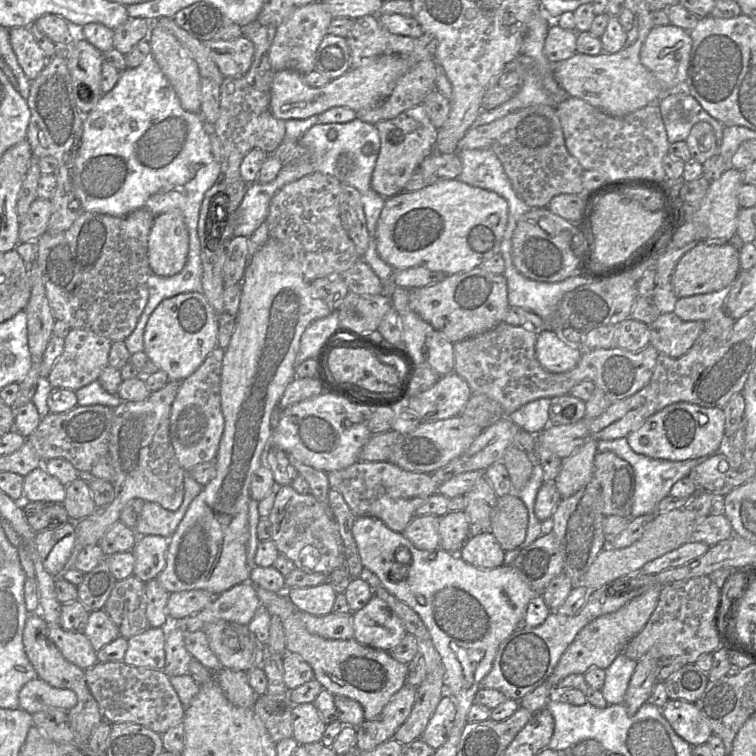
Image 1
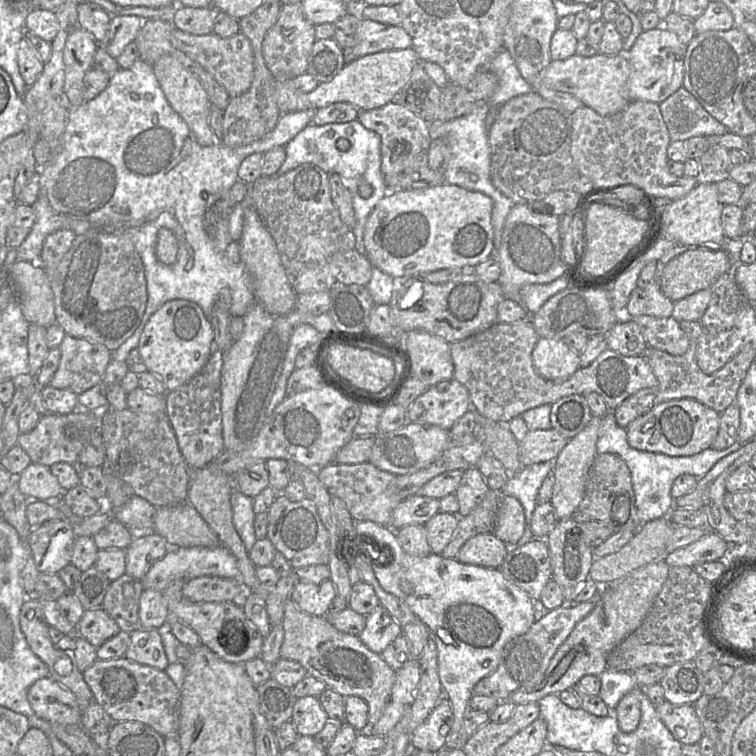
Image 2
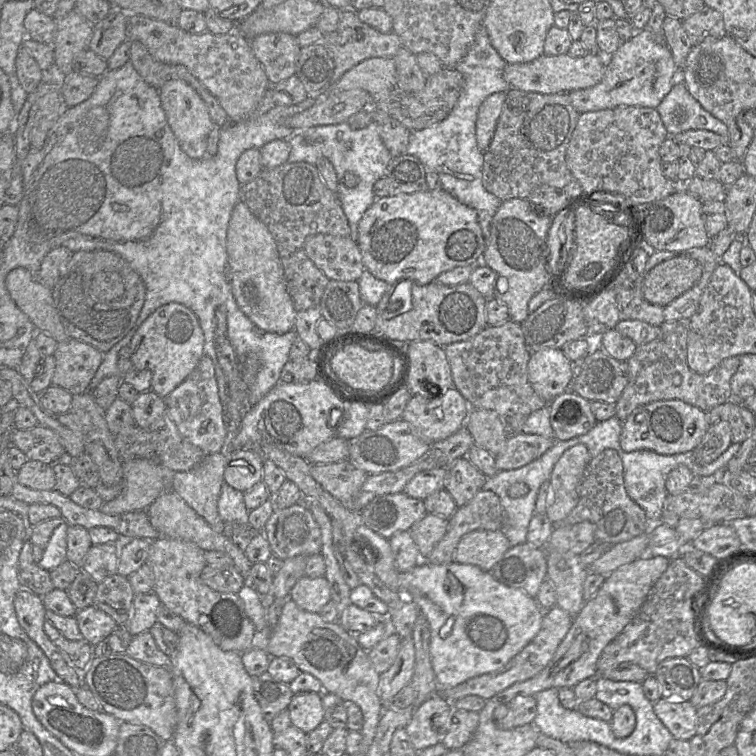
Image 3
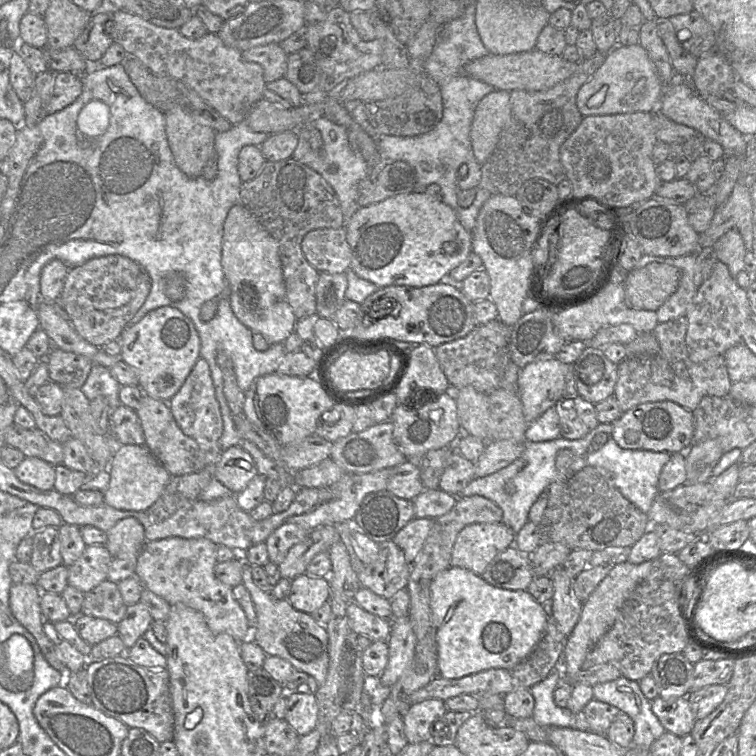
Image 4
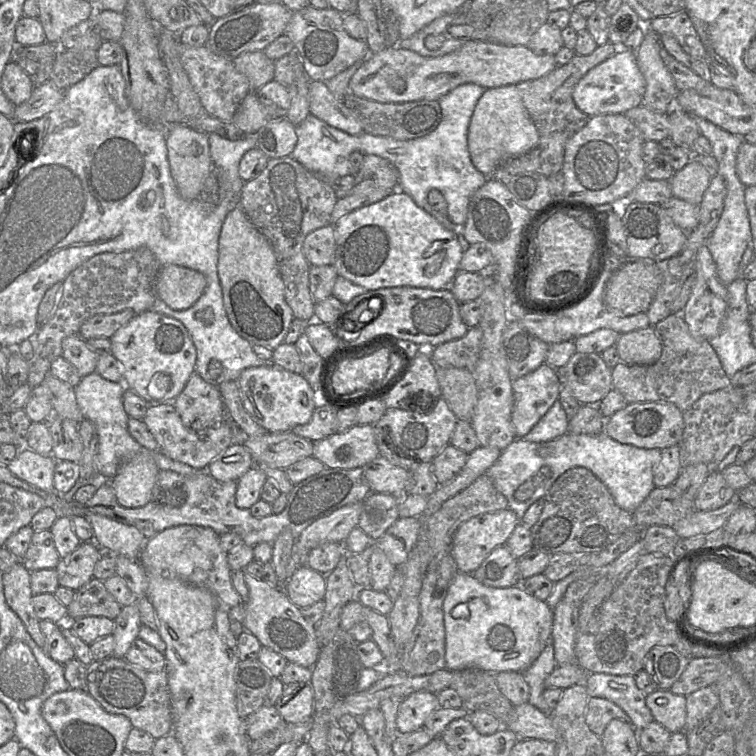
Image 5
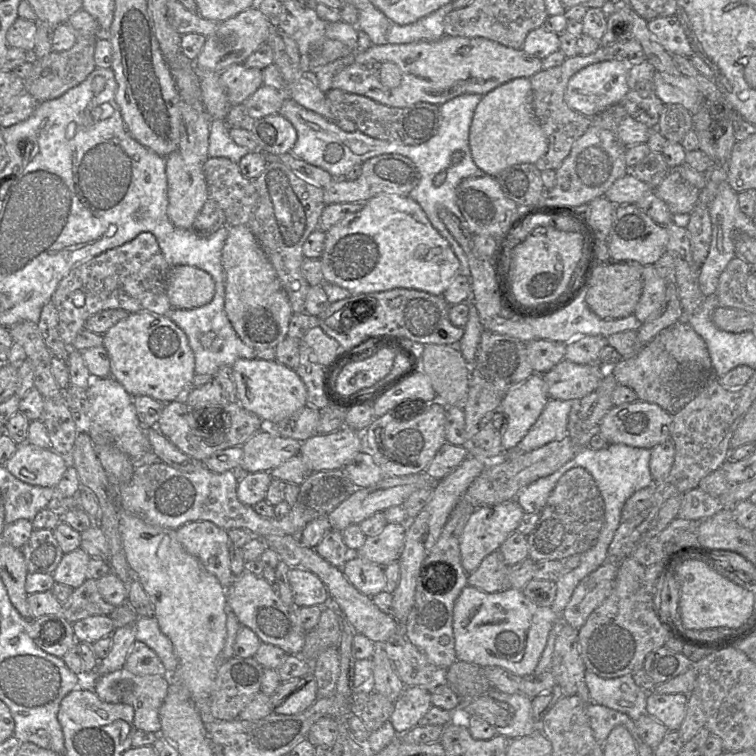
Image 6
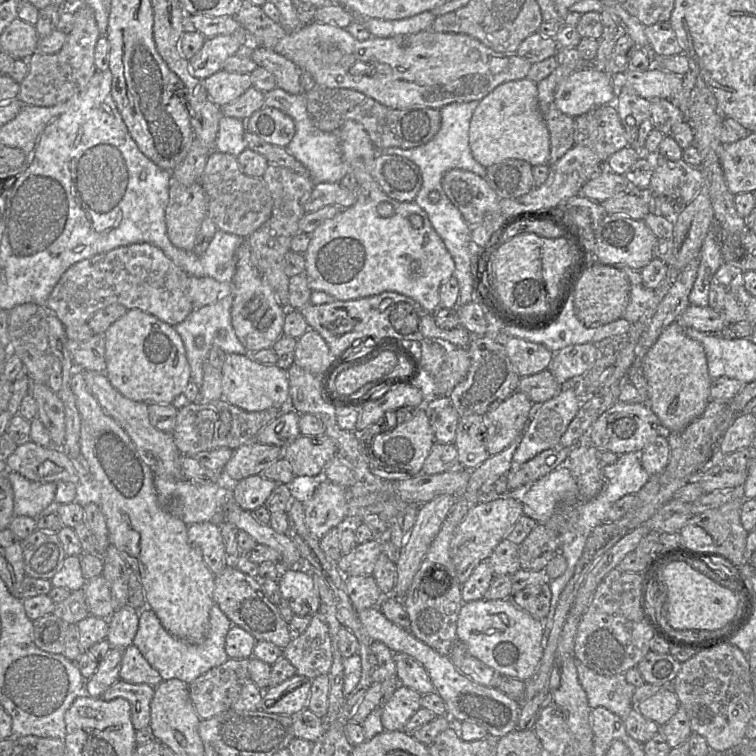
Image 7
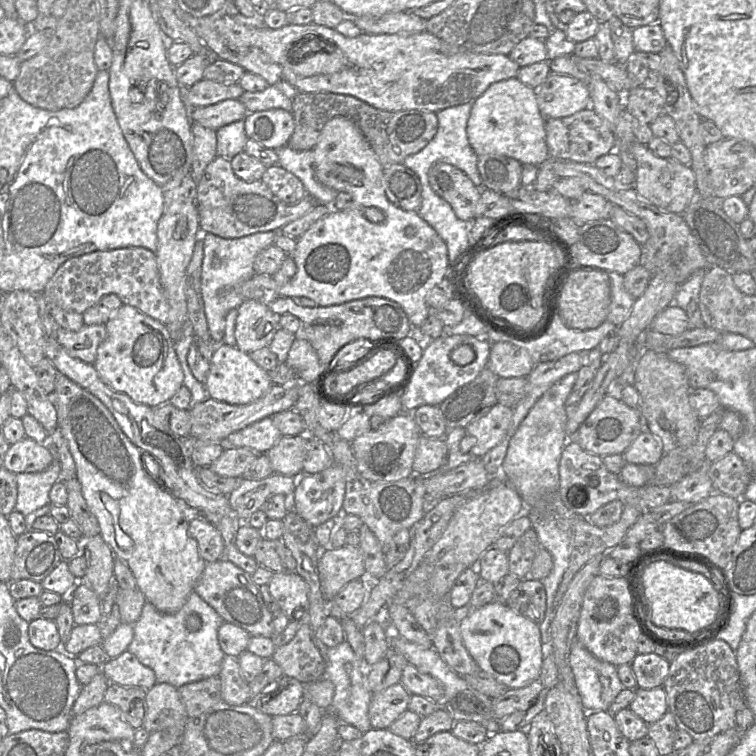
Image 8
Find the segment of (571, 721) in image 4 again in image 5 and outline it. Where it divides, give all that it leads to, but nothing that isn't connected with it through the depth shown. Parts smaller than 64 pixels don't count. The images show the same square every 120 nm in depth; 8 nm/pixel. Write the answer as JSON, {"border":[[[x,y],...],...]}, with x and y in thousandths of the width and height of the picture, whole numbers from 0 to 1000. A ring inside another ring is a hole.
{"border":[[[728,848],[712,870],[692,889],[701,911],[698,929],[724,944],[728,944],[731,938],[726,938],[718,925],[720,901],[737,881],[731,852]]]}

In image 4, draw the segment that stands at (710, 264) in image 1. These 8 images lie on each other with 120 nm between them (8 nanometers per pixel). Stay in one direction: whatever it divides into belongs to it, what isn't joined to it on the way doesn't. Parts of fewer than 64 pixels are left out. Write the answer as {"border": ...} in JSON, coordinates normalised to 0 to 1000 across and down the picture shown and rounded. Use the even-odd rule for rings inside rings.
{"border":[[[862,347],[829,361],[827,401],[841,410],[868,413],[896,384],[901,358],[882,349]]]}

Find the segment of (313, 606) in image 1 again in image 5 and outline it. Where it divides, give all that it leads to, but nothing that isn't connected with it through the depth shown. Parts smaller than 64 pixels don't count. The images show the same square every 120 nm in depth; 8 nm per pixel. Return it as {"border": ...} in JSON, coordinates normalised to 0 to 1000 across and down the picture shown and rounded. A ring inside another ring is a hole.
{"border":[[[405,746],[396,749],[374,774],[382,794],[397,806],[429,794],[431,778],[431,761],[411,753]]]}

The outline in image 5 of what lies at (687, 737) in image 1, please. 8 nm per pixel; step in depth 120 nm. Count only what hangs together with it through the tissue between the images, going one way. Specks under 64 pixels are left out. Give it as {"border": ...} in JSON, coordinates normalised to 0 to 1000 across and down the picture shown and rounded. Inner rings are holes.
{"border":[[[869,911],[854,921],[854,933],[860,938],[865,952],[889,971],[906,964],[907,922],[892,918],[886,913]]]}

